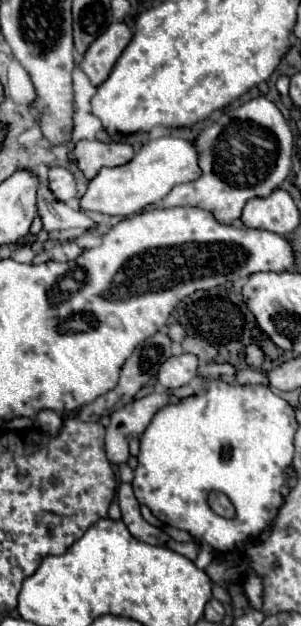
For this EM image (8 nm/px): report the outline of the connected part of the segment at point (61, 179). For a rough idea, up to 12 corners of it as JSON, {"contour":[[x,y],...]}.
{"contour":[[60,166],[50,168],[50,190],[62,202],[74,198],[78,180]]}

